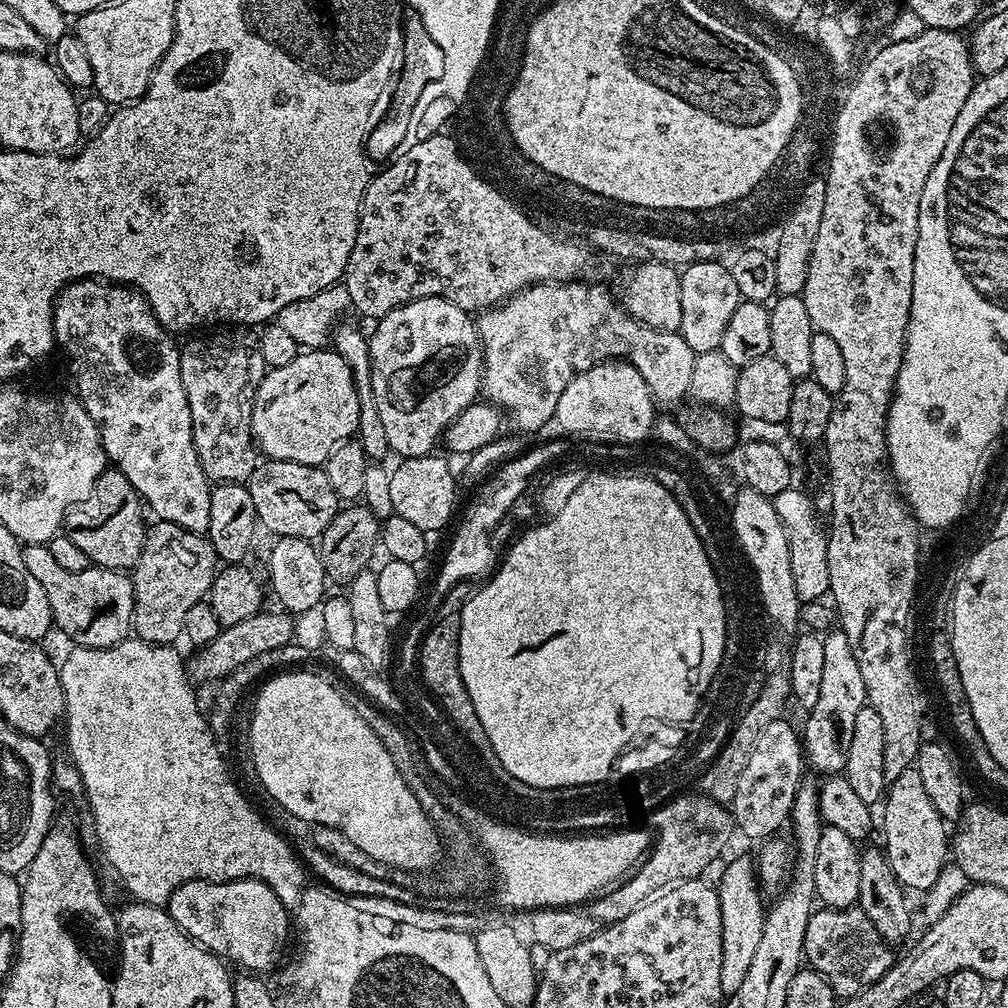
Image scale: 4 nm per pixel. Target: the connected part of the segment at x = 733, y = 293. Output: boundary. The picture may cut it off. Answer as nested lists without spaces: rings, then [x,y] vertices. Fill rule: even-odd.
[[[719,259],[703,260],[689,264],[680,272],[682,282],[682,322],[679,334],[697,354],[719,349],[722,333],[726,330],[734,310],[738,310],[741,296],[734,282],[734,274],[727,263],[720,264]]]

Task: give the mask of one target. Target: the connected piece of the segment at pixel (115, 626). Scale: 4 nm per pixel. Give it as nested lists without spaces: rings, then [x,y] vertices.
[[[47,544],[23,545],[26,570],[34,574],[38,586],[46,590],[52,622],[81,648],[113,648],[133,635],[134,590],[131,575],[114,568],[89,566],[86,570],[62,570]]]

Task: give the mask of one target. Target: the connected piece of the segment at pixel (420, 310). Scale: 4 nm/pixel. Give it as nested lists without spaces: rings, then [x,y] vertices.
[[[431,296],[430,298],[418,298],[414,302],[406,302],[402,306],[398,306],[394,310],[390,310],[390,314],[379,317],[379,319],[375,321],[375,324],[376,329],[374,329],[373,332],[370,332],[370,335],[368,336],[368,349],[370,350],[370,362],[372,363],[372,389],[374,390],[374,402],[378,402],[378,414],[382,417],[383,428],[386,429],[386,442],[393,453],[397,452],[397,457],[407,458],[410,456],[427,456],[435,449],[432,448],[435,444],[439,445],[441,443],[445,430],[460,417],[460,412],[466,410],[471,404],[477,403],[478,397],[481,395],[482,381],[484,379],[484,349],[480,346],[480,335],[476,329],[476,320],[473,319],[469,313],[465,312],[464,309],[454,306],[454,302],[443,300],[437,296]]]

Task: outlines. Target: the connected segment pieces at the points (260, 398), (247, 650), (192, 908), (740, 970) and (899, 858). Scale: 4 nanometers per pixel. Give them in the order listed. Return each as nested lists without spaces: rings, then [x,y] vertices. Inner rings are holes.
[[[327,347],[301,350],[287,366],[268,368],[252,411],[252,438],[268,460],[323,466],[332,451],[356,436],[360,399],[352,367]]]
[[[262,610],[237,625],[223,628],[218,637],[207,645],[195,651],[196,656],[188,662],[189,675],[197,682],[213,680],[218,682],[240,665],[244,665],[251,658],[258,654],[281,648],[283,645],[291,643],[294,636],[293,617],[282,610],[268,612]]]
[[[191,880],[174,890],[174,894],[168,899],[166,911],[191,940],[233,965],[241,964],[244,967],[241,969],[252,974],[265,974],[272,967],[275,969],[281,963],[284,943],[287,940],[289,943],[290,940],[289,909],[282,906],[278,894],[274,894],[274,890],[270,890],[270,886],[266,886],[266,882],[261,880]]]
[[[744,856],[738,857],[737,860],[727,861],[718,891],[722,910],[722,974],[720,977],[722,990],[729,994],[736,991],[745,980],[750,962],[757,953],[757,945],[762,937],[766,901],[764,902],[765,897],[758,887],[756,865]]]
[[[915,766],[902,770],[898,778],[887,785],[886,795],[882,800],[884,808],[884,855],[906,890],[912,888],[917,894],[923,894],[934,886],[939,872],[950,856],[950,832],[947,832],[946,821],[940,816],[934,804],[926,794],[921,775]]]

